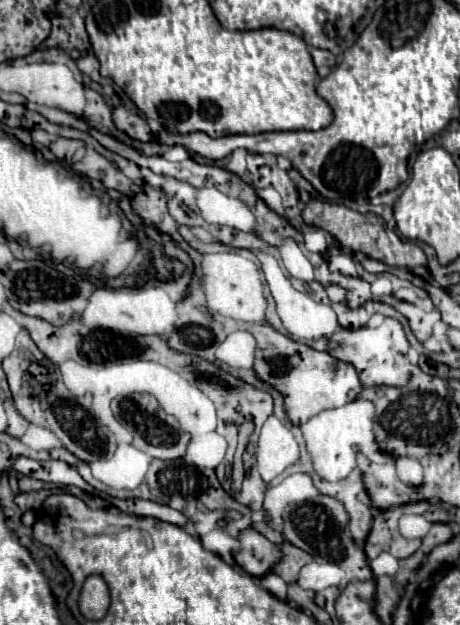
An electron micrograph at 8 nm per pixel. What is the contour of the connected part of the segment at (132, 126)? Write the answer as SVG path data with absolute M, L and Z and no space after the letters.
M117 105L113 109L113 123L117 129L125 131L131 139L139 139L139 141L153 141L155 139L149 125L135 111L125 109L123 105Z

